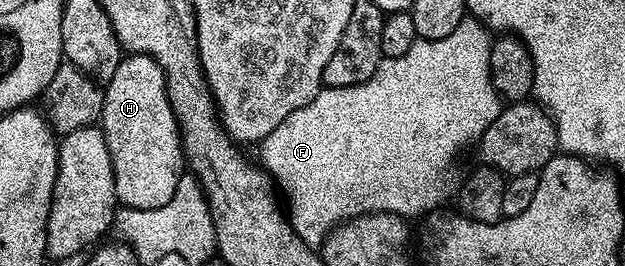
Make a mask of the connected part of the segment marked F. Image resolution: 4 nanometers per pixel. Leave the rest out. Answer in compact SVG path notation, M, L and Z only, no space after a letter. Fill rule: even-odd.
M465 17L449 37L419 39L409 53L384 59L377 65L377 73L361 85L320 87L309 105L293 109L263 139L258 148L261 166L277 181L291 227L305 245L322 248L323 240L339 224L358 215L388 211L404 217L426 217L438 212L439 206L456 194L457 179L455 183L451 166L470 143L478 144L501 110L501 97L495 92L489 65L492 38L492 32L478 19Z

